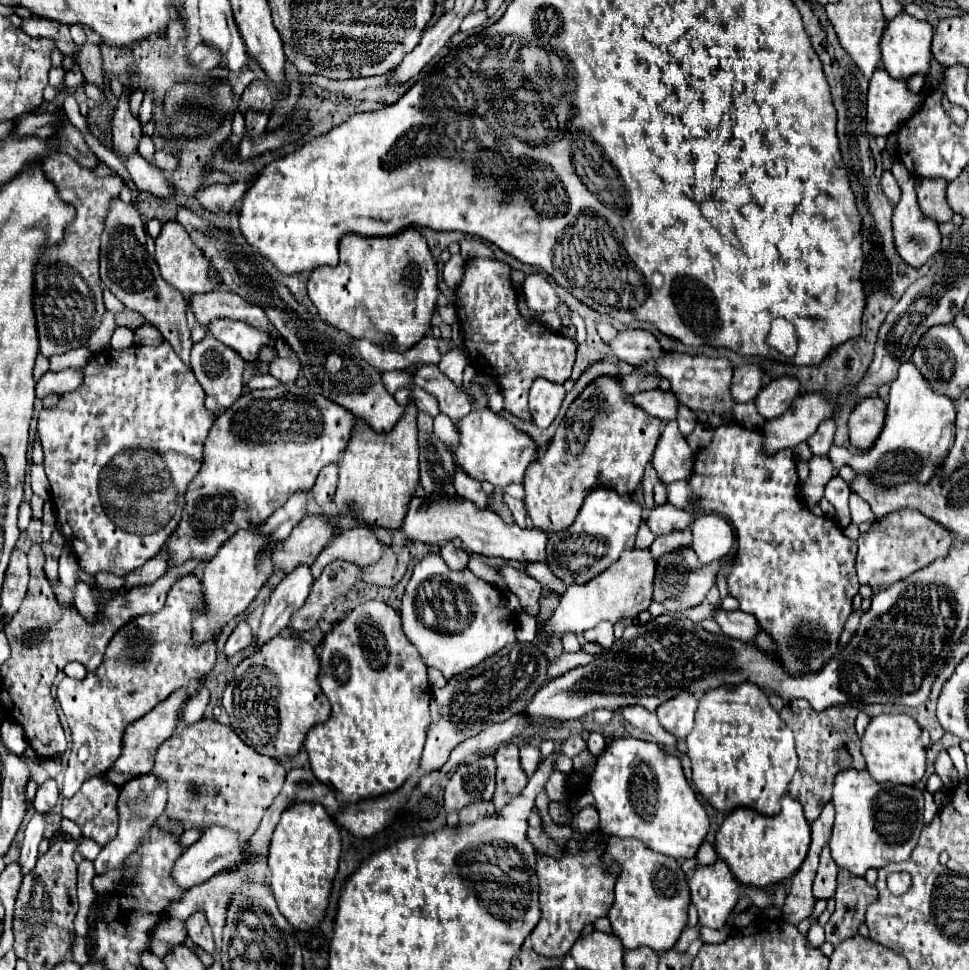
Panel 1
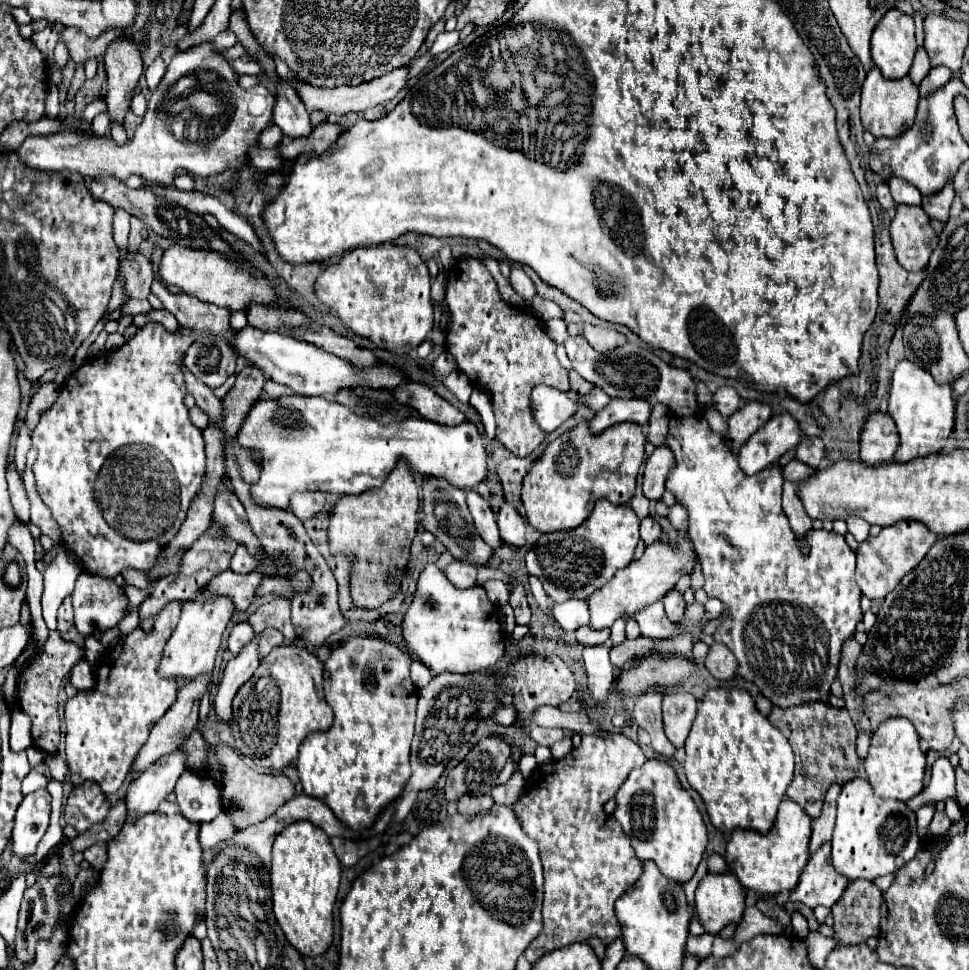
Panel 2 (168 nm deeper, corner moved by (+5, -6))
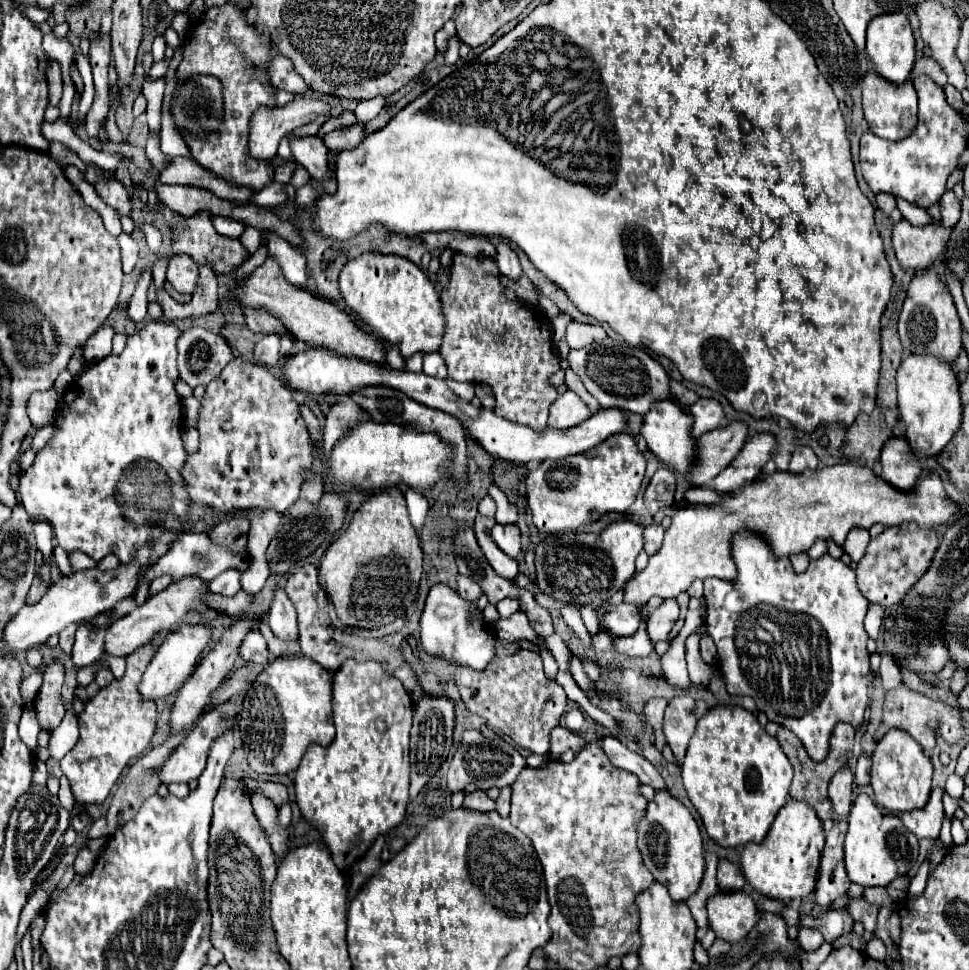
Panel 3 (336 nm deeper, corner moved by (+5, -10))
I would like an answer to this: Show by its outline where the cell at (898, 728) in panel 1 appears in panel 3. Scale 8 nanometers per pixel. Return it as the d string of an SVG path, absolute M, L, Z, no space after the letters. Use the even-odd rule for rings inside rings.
M892 728L878 744L872 754L870 786L874 790L874 800L888 812L910 812L914 808L924 808L930 798L932 782L932 760L922 752L916 740L898 728Z

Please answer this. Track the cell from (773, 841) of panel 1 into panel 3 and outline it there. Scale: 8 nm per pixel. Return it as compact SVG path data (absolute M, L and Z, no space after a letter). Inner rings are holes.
M788 800L772 822L770 832L760 844L746 844L742 852L742 872L746 882L760 894L774 900L806 898L816 890L820 856L824 850L824 828L814 808L806 802Z

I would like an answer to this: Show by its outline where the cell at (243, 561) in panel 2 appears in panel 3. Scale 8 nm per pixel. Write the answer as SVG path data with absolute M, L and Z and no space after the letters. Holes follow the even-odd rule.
M226 570L214 580L208 582L208 590L222 594L222 596L234 596L240 592L240 572L238 570Z

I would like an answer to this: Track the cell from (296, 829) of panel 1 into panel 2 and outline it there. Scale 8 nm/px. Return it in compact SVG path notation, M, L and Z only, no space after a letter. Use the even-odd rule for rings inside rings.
M308 820L288 824L272 846L270 884L274 916L290 944L302 954L324 954L332 944L332 908L340 884L340 860L326 832Z

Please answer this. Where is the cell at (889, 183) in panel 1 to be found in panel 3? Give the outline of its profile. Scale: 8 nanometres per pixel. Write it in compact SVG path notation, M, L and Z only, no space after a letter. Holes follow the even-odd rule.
M876 194L876 202L878 202L878 208L886 214L890 214L894 208L896 208L896 198L890 196L890 194Z

